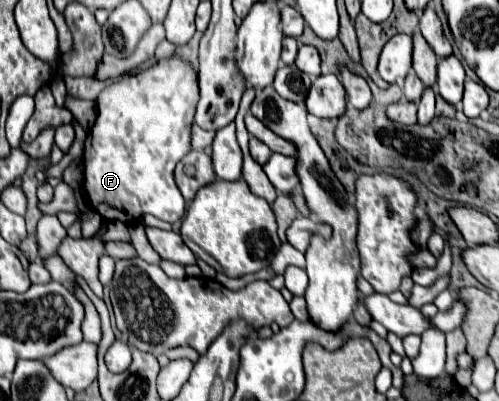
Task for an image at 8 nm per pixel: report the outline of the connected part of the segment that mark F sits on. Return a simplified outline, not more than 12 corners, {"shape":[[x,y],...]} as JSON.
{"shape":[[178,54],[100,92],[82,190],[106,222],[182,220],[198,74]]}

